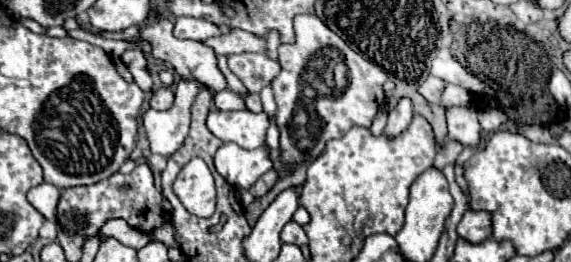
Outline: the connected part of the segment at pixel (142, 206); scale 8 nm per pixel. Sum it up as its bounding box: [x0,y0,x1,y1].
[56,164,170,238]

